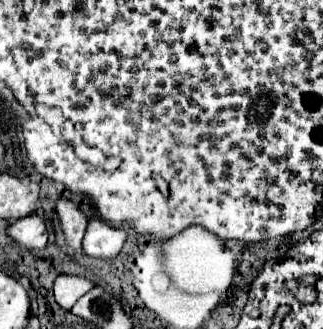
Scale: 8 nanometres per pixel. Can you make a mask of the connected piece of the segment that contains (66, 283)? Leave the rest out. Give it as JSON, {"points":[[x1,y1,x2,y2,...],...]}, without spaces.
{"points":[[60,274,54,280,54,298,64,310,70,310,74,306,74,302,80,296,84,296,88,290,92,290,92,288,94,288,94,284,90,280,84,280,84,278,78,278,78,276]]}

